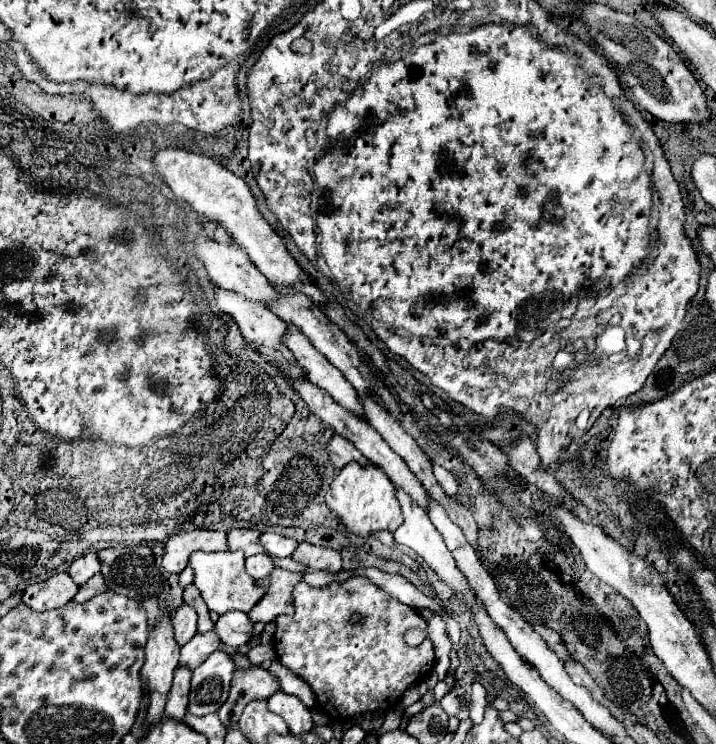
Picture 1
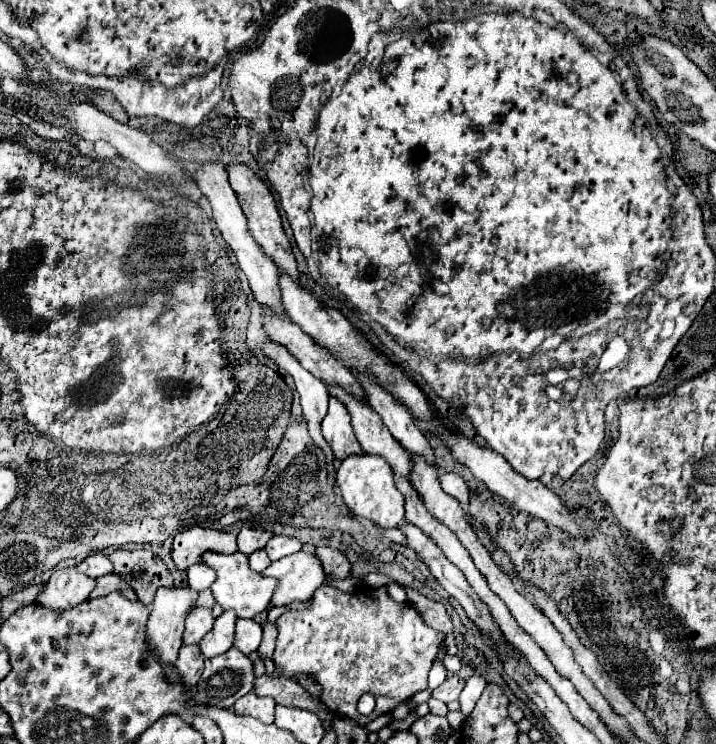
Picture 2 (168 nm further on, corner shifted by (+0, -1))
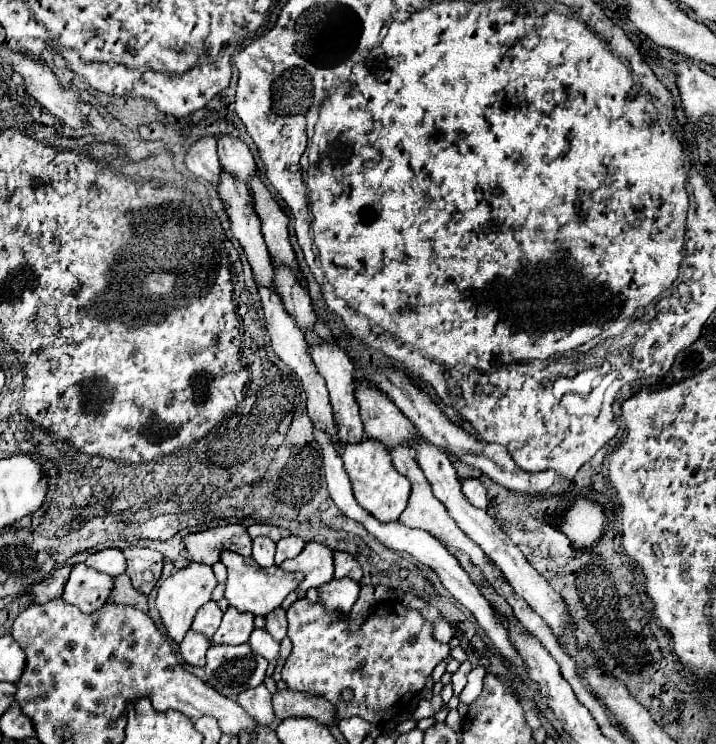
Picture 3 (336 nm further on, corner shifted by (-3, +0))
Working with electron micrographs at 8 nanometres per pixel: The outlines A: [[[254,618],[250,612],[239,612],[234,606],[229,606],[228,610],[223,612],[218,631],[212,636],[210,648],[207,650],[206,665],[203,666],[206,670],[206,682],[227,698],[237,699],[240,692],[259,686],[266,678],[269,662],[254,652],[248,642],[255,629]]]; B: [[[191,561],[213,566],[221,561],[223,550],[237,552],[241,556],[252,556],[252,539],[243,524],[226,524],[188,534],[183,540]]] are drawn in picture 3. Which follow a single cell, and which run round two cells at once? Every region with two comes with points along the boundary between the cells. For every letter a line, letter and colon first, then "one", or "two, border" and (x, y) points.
A: two, border (247, 642), (243, 641), (238, 644), (211, 643)
B: one

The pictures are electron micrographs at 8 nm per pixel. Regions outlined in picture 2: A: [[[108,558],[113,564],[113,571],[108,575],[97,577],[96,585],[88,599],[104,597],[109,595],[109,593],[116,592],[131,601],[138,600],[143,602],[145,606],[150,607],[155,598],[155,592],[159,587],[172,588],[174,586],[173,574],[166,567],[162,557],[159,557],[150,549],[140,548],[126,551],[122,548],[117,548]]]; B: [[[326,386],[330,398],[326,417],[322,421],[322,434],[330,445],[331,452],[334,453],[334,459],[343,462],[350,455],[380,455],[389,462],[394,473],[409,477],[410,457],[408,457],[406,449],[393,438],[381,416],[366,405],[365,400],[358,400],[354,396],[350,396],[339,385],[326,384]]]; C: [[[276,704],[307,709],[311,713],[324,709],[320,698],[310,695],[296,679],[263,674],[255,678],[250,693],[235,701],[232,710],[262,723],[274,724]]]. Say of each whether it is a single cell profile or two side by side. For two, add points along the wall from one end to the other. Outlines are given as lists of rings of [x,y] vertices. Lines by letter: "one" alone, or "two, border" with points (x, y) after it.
A: two, border (112, 572), (120, 576), (132, 588), (137, 599)
B: two, border (330, 397), (336, 397), (345, 406), (356, 440), (364, 453)
C: two, border (252, 690), (260, 696), (269, 696), (276, 703)

